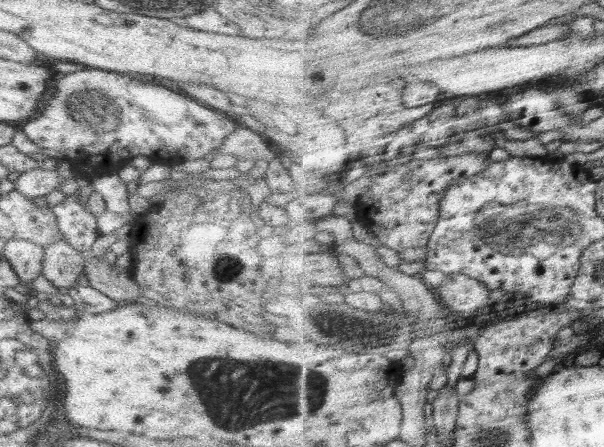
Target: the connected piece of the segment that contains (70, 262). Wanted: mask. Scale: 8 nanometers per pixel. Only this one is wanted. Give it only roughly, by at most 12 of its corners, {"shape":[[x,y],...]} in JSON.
{"shape":[[60,240],[44,249],[41,274],[56,288],[77,285],[85,256]]}

